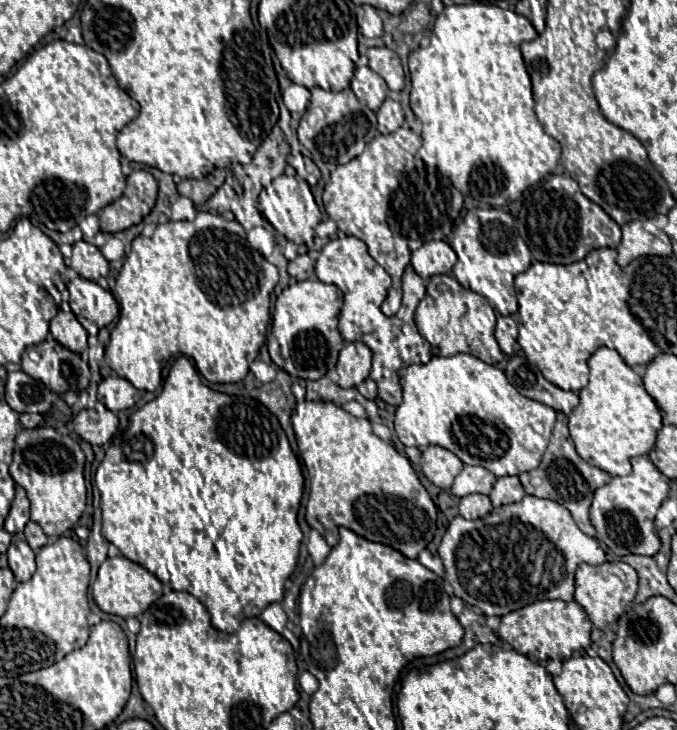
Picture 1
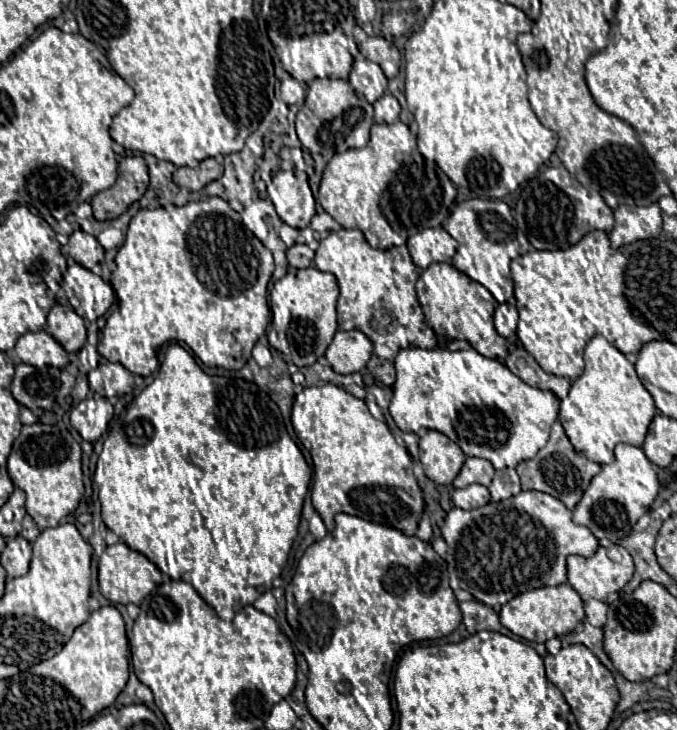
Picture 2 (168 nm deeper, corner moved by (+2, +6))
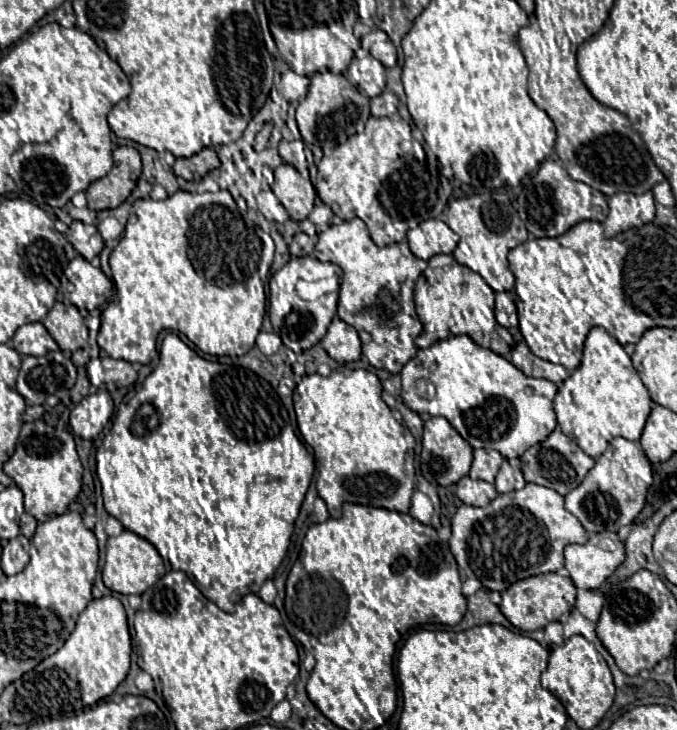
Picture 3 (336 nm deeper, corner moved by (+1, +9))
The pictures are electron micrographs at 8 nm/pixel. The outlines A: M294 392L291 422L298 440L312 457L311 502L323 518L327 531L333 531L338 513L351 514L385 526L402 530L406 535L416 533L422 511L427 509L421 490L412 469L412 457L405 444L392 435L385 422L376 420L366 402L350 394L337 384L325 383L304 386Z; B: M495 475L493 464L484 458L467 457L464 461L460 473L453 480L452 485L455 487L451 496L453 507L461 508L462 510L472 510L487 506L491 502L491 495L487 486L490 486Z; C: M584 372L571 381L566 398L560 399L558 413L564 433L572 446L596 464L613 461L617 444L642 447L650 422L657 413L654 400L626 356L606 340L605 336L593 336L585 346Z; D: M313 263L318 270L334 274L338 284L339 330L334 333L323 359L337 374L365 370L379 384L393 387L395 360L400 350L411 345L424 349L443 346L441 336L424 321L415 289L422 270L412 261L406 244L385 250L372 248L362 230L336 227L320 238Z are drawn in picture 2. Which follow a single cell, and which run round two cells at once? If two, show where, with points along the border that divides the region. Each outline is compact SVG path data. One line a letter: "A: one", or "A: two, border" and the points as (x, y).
A: one
B: two, border (486, 487), (479, 483), (472, 483), (455, 489)
C: one
D: two, border (339, 329), (359, 329), (369, 339), (372, 349), (365, 364), (365, 369)

